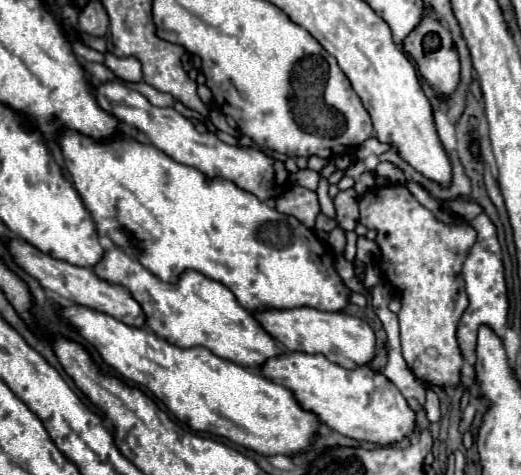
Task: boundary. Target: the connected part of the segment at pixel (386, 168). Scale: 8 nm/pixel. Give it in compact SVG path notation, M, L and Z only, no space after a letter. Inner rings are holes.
M379 162L379 166L375 168L375 174L377 176L387 176L393 184L405 184L403 172L395 164L391 164L391 162Z

